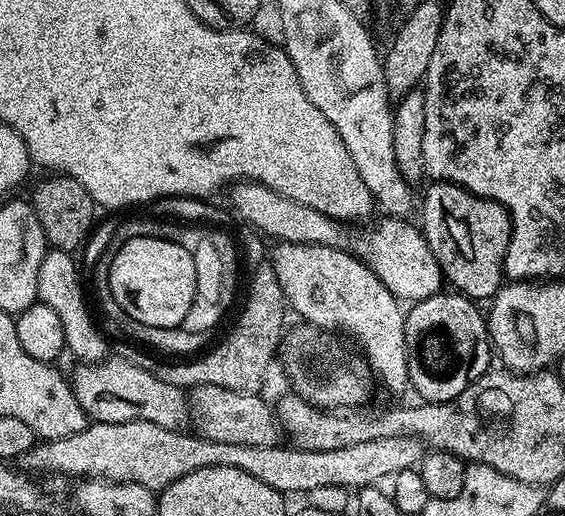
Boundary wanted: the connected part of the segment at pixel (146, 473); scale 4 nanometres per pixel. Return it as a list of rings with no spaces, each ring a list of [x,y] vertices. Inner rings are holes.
[[[139,419],[118,423],[91,422],[87,429],[73,437],[39,442],[22,457],[22,463],[34,473],[52,471],[72,475],[74,479],[140,484],[155,492],[198,469],[230,467],[250,473],[275,491],[306,493],[310,489],[319,489],[321,485],[359,489],[391,480],[393,475],[402,473],[402,469],[416,467],[425,451],[425,444],[414,435],[384,437],[382,441],[362,441],[362,445],[346,445],[346,449],[325,451],[303,451],[280,443],[274,446],[229,445],[192,433],[188,435],[186,431],[167,430]]]

